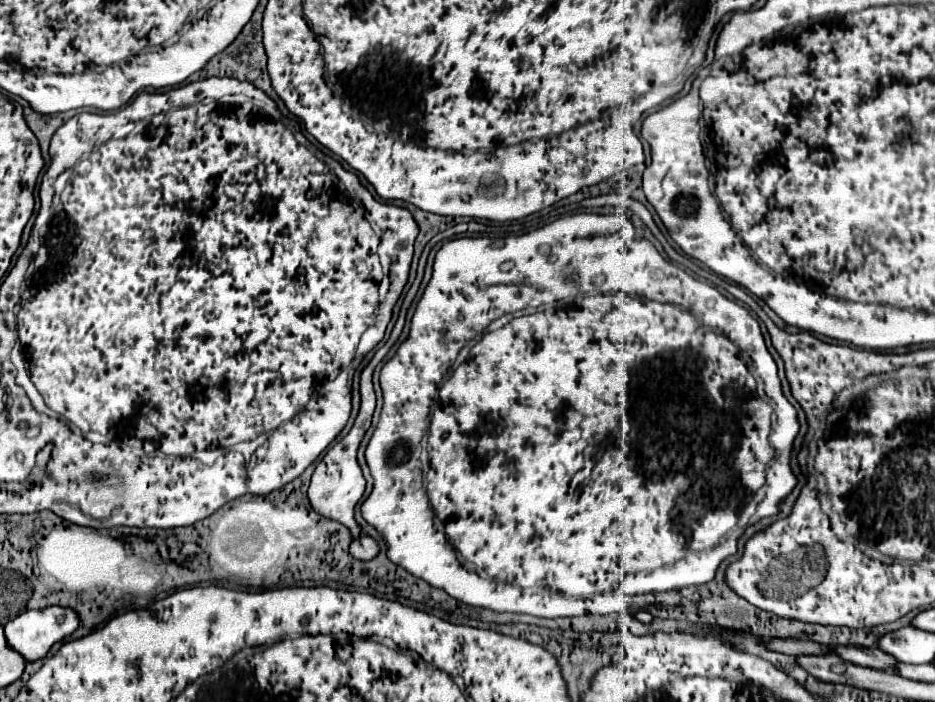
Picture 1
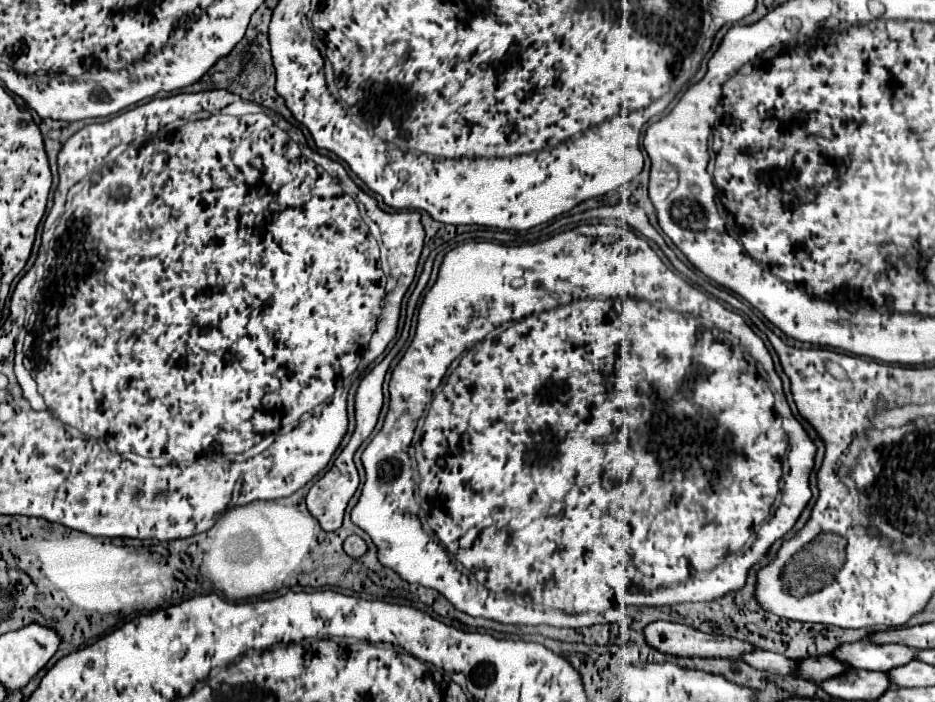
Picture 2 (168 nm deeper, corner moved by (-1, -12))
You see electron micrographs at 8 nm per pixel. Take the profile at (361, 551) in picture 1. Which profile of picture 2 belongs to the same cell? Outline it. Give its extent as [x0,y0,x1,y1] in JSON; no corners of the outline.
[344,535,368,559]

